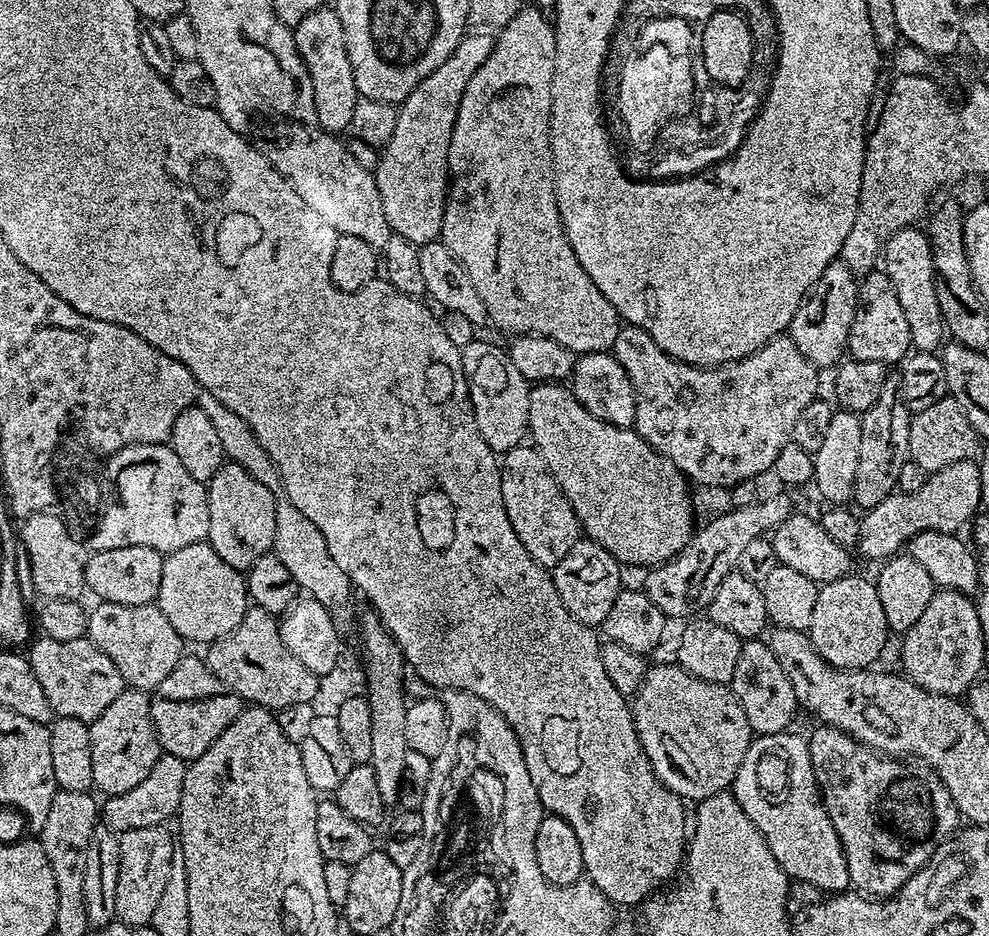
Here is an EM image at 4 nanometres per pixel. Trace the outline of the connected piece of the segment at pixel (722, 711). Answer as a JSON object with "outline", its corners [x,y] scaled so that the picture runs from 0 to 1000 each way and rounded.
{"outline":[[[676,707],[676,709],[667,709],[664,714],[663,710],[656,713],[654,720],[651,721],[649,733],[644,737],[637,755],[639,759],[639,770],[643,772],[643,783],[649,793],[649,801],[653,806],[653,810],[657,814],[661,827],[665,827],[667,834],[672,838],[678,846],[686,848],[688,854],[693,857],[707,857],[718,853],[722,848],[739,843],[740,834],[743,833],[746,827],[746,818],[750,818],[750,810],[754,810],[754,801],[762,790],[760,778],[754,771],[754,763],[750,759],[746,746],[740,740],[739,734],[707,726],[706,723],[697,720],[693,714],[689,714],[687,709]]]}

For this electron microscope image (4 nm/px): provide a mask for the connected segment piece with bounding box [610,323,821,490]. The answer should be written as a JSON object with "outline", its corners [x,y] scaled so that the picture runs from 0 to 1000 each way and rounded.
{"outline":[[[636,345],[627,349],[625,361],[621,361],[617,375],[619,381],[629,391],[629,395],[633,395],[633,400],[637,404],[637,412],[641,412],[641,429],[643,431],[641,459],[658,479],[662,479],[664,483],[677,489],[677,494],[681,494],[681,498],[686,498],[688,505],[701,518],[713,517],[716,521],[737,524],[751,513],[764,513],[771,504],[776,505],[781,499],[783,489],[787,489],[787,481],[791,481],[791,476],[795,476],[800,471],[803,451],[807,448],[807,442],[819,428],[826,426],[828,419],[825,418],[829,415],[830,399],[811,379],[807,370],[803,370],[800,358],[797,357],[785,359],[775,370],[770,370],[754,382],[743,385],[737,389],[727,389],[725,393],[707,393],[701,389],[677,382],[677,378],[673,378],[673,374],[669,374],[669,370],[665,370],[665,365],[661,365],[661,361],[657,361],[657,357],[653,357],[653,353]]]}

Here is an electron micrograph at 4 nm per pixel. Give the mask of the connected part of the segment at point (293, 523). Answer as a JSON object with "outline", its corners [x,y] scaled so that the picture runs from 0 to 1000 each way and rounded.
{"outline":[[[205,417],[199,418],[197,435],[202,436],[204,442],[208,442],[208,447],[212,447],[212,452],[215,453],[221,470],[224,471],[228,488],[239,499],[249,502],[254,509],[261,511],[261,515],[265,519],[269,519],[273,528],[277,528],[277,532],[280,534],[277,589],[281,596],[285,596],[289,609],[293,609],[300,629],[306,630],[322,643],[326,643],[326,647],[332,650],[332,654],[342,669],[348,669],[355,662],[357,666],[361,661],[362,654],[361,651],[356,651],[356,637],[358,638],[356,624],[350,618],[350,613],[346,613],[346,609],[342,609],[338,596],[334,596],[334,588],[330,588],[330,575],[326,575],[326,571],[322,571],[322,562],[317,562],[317,558],[313,558],[313,553],[309,553],[309,549],[305,549],[305,545],[301,545],[301,541],[297,541],[288,532],[285,511],[281,506],[273,485],[269,485],[269,481],[265,481],[265,472],[261,472],[261,468],[257,468],[257,464],[253,459],[253,455],[249,455],[249,451],[245,447],[241,447],[241,442],[237,442],[237,438],[229,438],[229,434],[224,434],[224,429],[220,429],[220,425],[216,425],[216,421]]]}

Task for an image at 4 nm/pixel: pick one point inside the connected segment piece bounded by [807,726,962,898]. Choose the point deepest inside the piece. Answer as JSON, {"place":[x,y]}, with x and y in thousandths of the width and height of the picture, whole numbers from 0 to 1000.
{"place":[901,870]}

